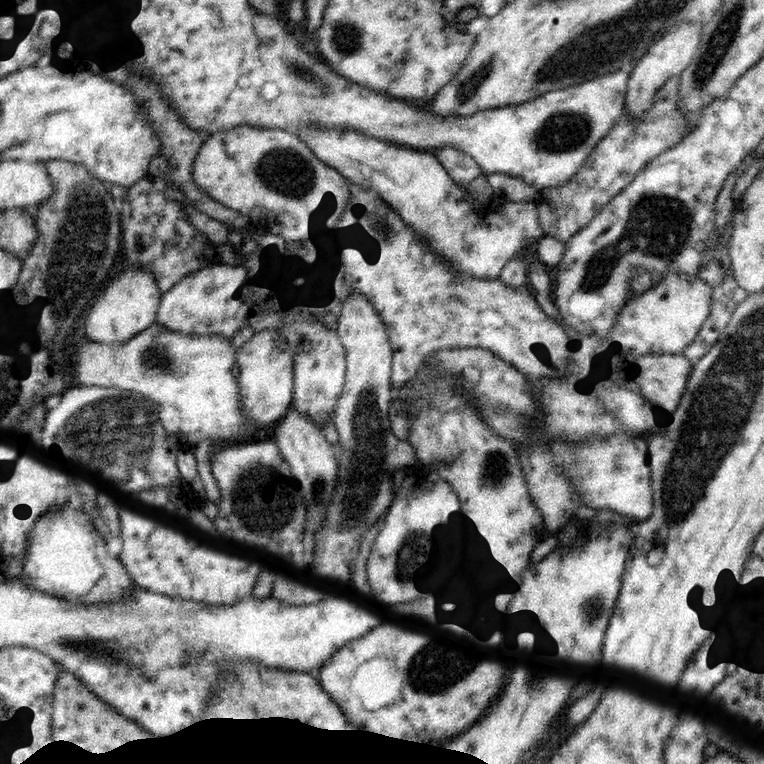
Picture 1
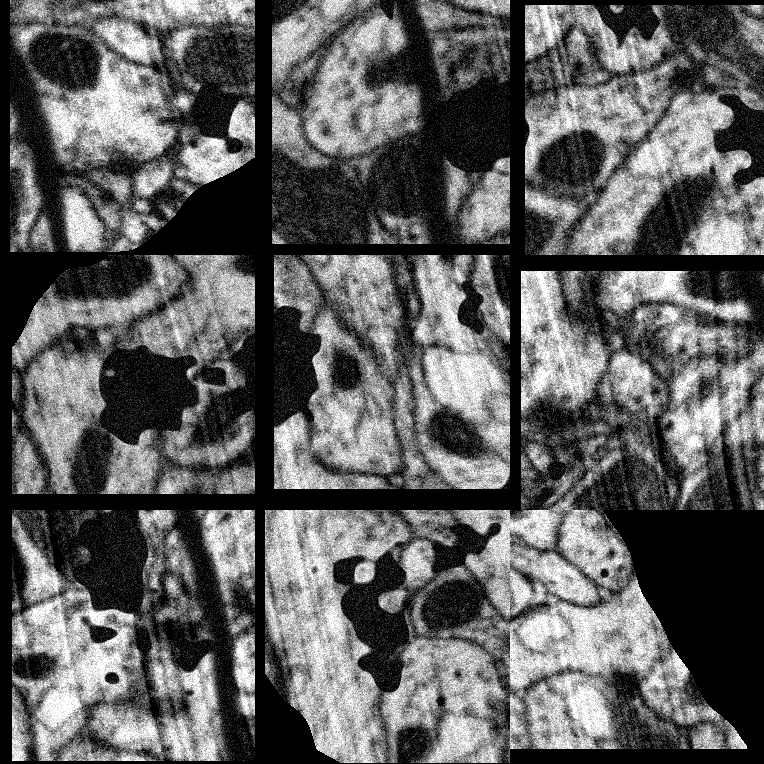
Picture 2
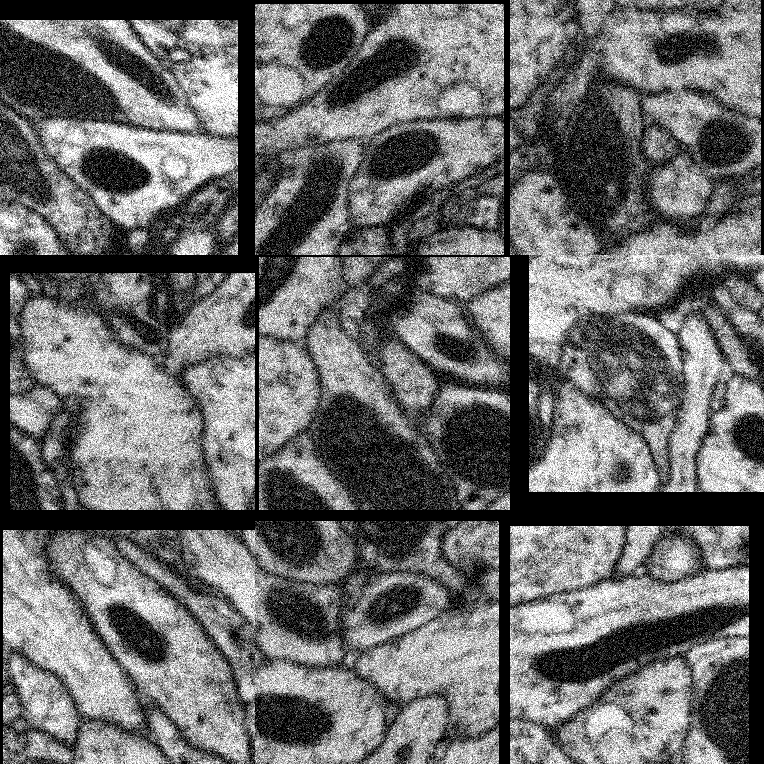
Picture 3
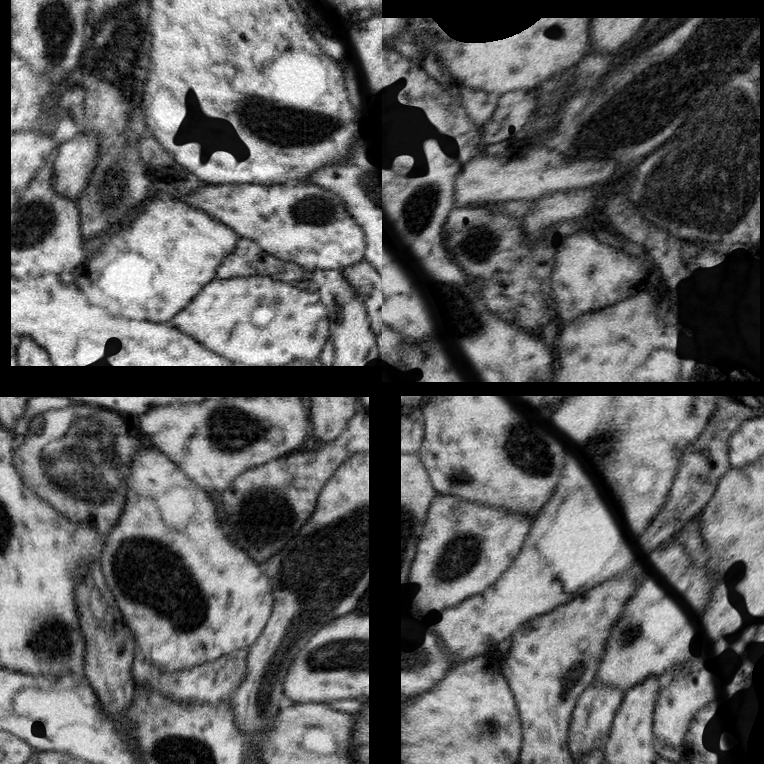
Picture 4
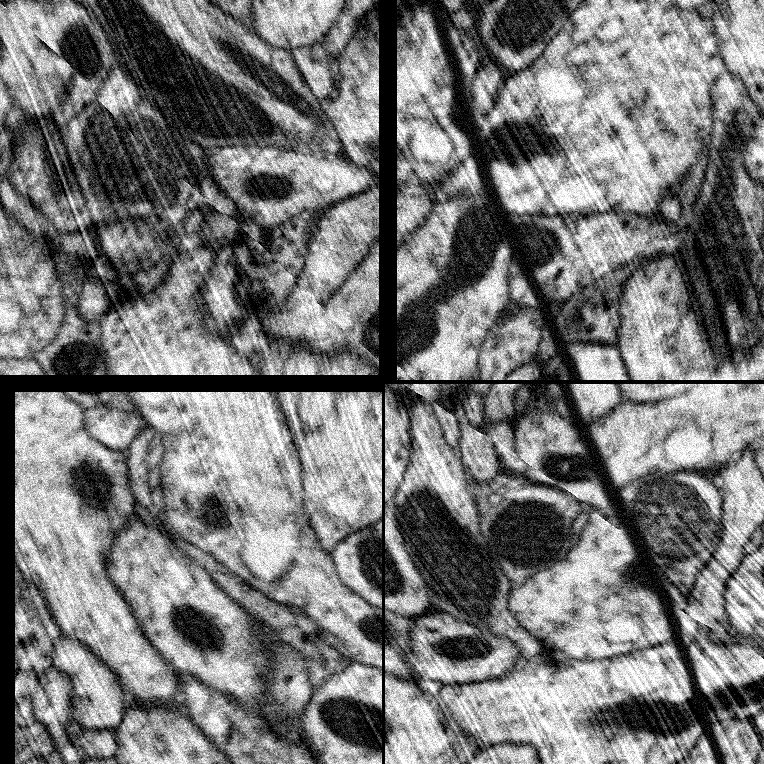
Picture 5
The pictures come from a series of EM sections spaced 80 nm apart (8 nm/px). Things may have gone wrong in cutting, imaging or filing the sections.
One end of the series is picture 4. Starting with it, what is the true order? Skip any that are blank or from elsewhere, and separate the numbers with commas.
4, 2, 5, 3, 1

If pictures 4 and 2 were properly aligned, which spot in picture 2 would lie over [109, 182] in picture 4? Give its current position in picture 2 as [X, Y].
[721, 25]

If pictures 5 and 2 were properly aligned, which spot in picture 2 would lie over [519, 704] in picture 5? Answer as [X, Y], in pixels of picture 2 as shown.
[221, 319]

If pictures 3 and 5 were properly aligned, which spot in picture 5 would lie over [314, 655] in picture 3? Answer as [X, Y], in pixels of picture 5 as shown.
[399, 670]

